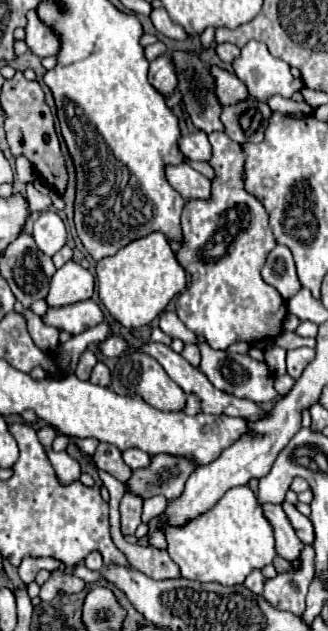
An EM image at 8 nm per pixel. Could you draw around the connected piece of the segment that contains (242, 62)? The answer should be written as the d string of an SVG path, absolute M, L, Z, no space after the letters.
M250 40L232 66L236 76L246 84L248 94L256 100L268 100L274 94L292 98L294 92L304 88L302 80L292 76L290 64L272 56L266 44L258 40Z

